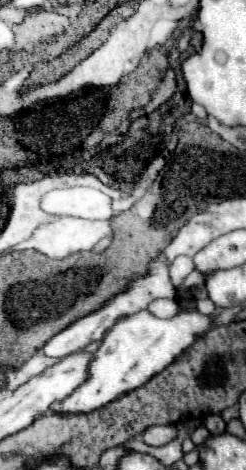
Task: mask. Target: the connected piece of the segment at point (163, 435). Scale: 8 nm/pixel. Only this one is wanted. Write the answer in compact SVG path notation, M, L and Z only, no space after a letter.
M155 425L155 427L149 427L141 437L147 445L153 445L153 447L161 447L165 443L169 443L173 437L177 435L177 427L175 425Z

